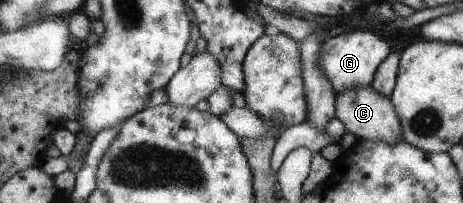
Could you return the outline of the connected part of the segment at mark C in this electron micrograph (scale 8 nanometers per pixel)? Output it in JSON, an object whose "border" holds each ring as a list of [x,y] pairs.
{"border":[[[372,83],[338,91],[334,95],[335,117],[344,125],[346,132],[357,140],[401,142],[401,123],[388,97],[378,93]]]}

